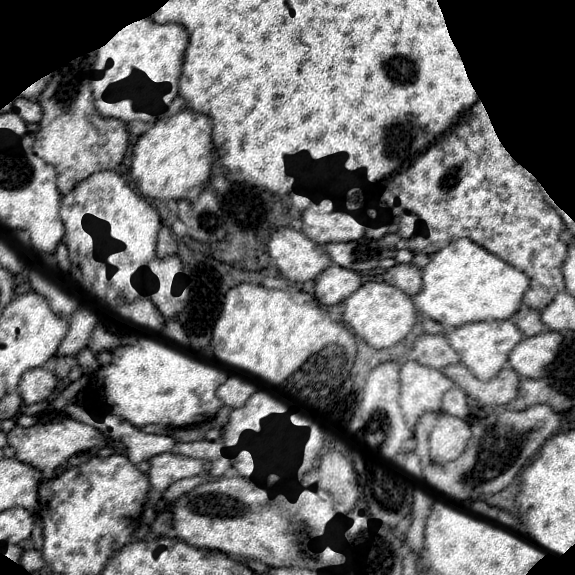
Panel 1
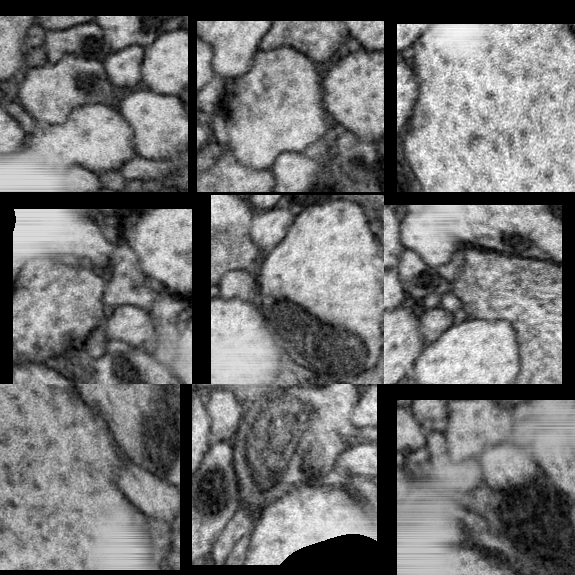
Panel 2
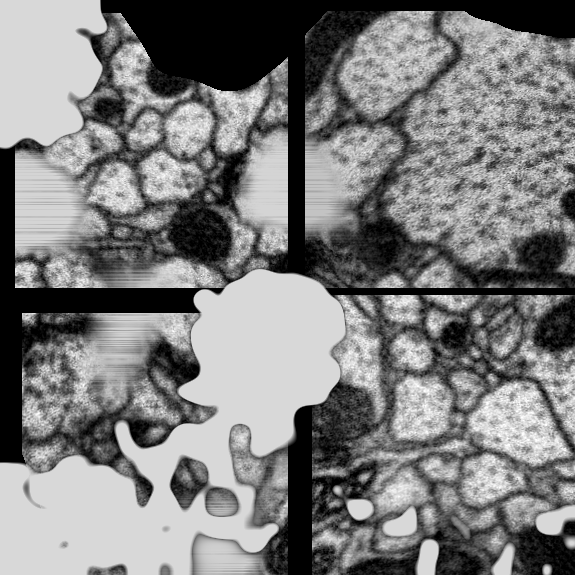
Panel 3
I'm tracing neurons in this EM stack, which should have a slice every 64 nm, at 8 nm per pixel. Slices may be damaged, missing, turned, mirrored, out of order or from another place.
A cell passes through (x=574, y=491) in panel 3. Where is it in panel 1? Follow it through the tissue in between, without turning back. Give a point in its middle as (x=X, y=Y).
(x=565, y=312)

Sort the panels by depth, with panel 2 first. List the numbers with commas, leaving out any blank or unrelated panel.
2, 1, 3

